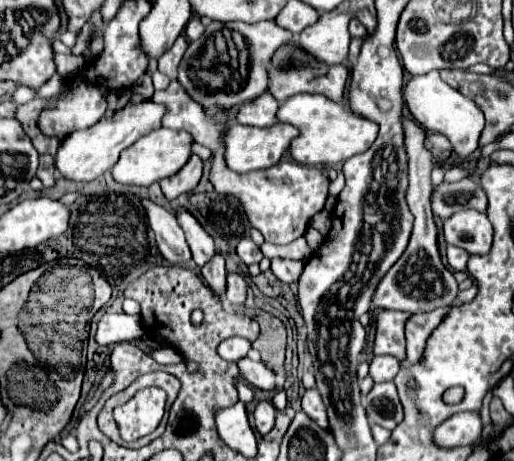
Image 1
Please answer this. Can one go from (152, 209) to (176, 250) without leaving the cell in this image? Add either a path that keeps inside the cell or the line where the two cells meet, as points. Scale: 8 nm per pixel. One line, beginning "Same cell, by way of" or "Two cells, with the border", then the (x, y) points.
Same cell, by way of (166, 230)

